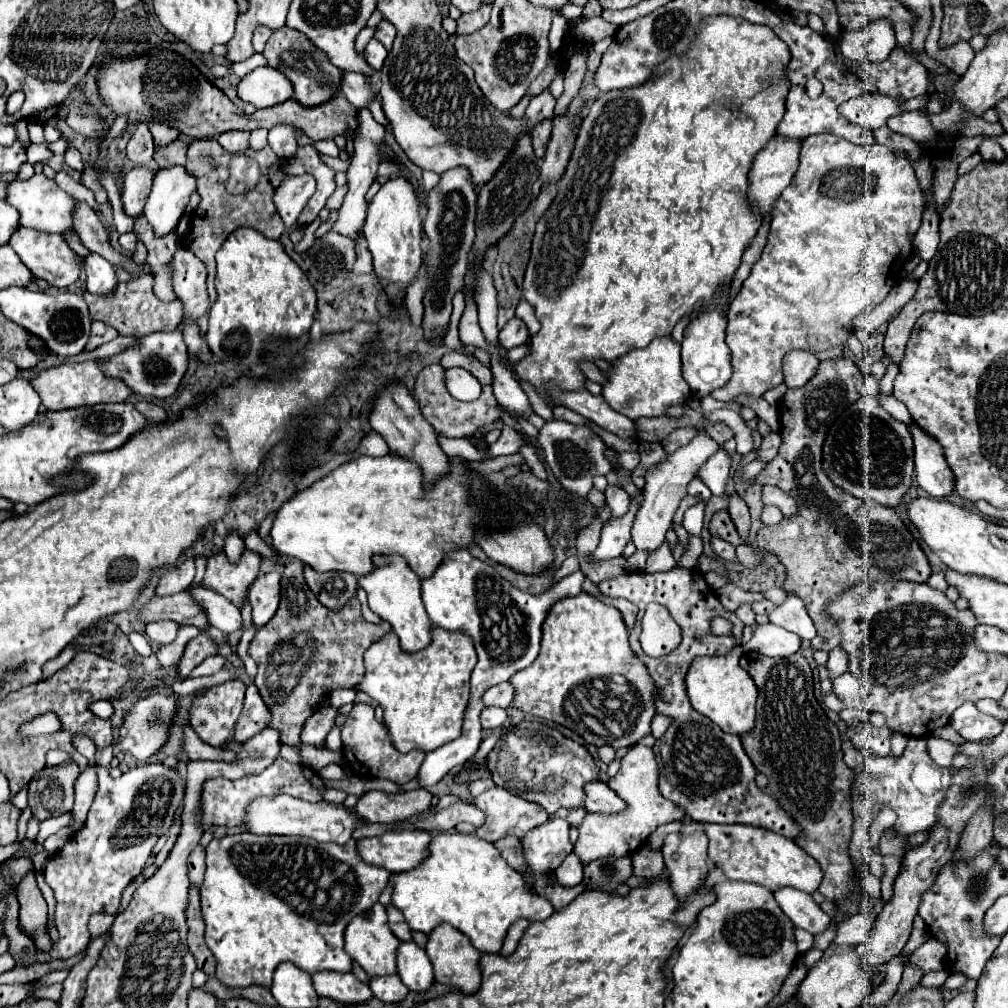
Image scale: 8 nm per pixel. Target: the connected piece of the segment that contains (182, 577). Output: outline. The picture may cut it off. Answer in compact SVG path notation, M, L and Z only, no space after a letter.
M186 560L184 564L180 564L178 568L166 570L160 580L158 580L158 588L156 594L160 596L168 596L168 594L178 594L180 590L188 590L188 584L192 584L194 580L194 560Z

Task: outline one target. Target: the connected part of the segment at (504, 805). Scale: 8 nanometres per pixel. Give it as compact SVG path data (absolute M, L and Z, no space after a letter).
M498 786L492 788L492 790L486 790L486 792L480 794L480 796L476 796L476 798L474 798L474 804L486 812L486 824L484 824L482 828L477 828L476 836L482 838L482 840L488 840L488 842L496 842L498 838L504 838L504 836L508 836L508 834L512 834L512 836L516 836L516 838L522 838L524 832L528 832L528 830L534 828L536 824L548 822L550 818L564 818L564 820L568 820L568 824L570 824L572 828L578 828L578 826L580 826L580 820L586 816L586 810L584 810L584 808L574 808L574 810L560 808L558 812L548 814L540 804L528 802L528 800L524 800L524 798L520 798L520 796L514 796L514 794L510 794L508 790L498 788Z

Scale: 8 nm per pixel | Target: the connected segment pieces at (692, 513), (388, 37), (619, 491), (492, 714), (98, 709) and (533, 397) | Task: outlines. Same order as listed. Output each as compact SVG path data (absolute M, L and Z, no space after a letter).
M704 502L692 506L686 510L684 514L684 520L682 520L682 526L686 528L686 532L690 536L700 536L700 530L702 530L702 518L704 518Z
M382 18L380 24L376 26L374 38L378 38L378 40L390 50L390 48L392 48L392 42L394 42L394 36L396 36L396 28L394 28L386 18Z
M608 486L606 492L604 492L604 496L606 496L606 504L612 510L610 520L614 520L616 516L624 516L624 512L628 512L630 496L626 494L624 488L620 488L620 486Z
M490 706L490 708L484 708L482 714L480 714L480 720L482 720L482 728L498 728L504 724L506 720L506 710L504 708L496 708L496 706Z
M106 700L94 702L94 704L90 706L90 710L92 710L96 716L106 718L106 720L110 720L110 718L114 716L114 706L112 706L112 702L106 702Z
M520 380L520 385L522 386L524 392L526 392L535 413L545 420L547 419L547 421L553 420L554 417L551 406L547 406L545 404L545 401L538 396L535 388L529 382L524 382L522 380Z

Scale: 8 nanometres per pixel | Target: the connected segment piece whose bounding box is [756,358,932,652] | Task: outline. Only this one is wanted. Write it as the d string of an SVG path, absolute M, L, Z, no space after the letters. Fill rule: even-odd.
M834 358L820 362L816 376L806 386L788 390L778 404L782 422L778 456L756 476L758 484L772 484L798 502L798 514L784 518L776 526L764 526L756 536L756 544L774 552L786 566L788 578L782 588L788 594L796 592L806 602L808 614L818 630L812 648L826 652L840 644L838 628L822 612L828 600L862 580L906 578L926 582L932 574L922 548L892 508L874 504L872 500L860 500L836 488L822 468L822 446L830 420L840 416L838 404L854 404L860 398L862 380L864 376L852 360Z

